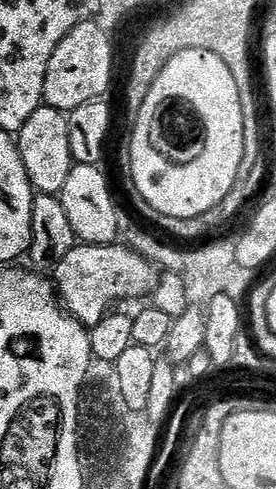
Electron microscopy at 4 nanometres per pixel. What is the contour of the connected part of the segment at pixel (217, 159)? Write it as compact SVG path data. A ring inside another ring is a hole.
M190 48L170 59L158 80L154 80L154 88L150 88L146 104L142 104L134 122L132 147L128 150L132 182L144 197L149 211L157 210L162 216L179 218L202 216L202 212L210 212L210 208L222 204L225 196L234 189L244 151L244 109L230 68L226 68L214 52Z

